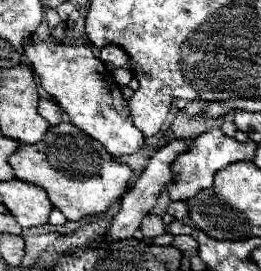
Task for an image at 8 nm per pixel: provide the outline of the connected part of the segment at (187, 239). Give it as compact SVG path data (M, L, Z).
M175 236L173 246L177 246L181 252L195 252L197 250L197 240L193 236Z

